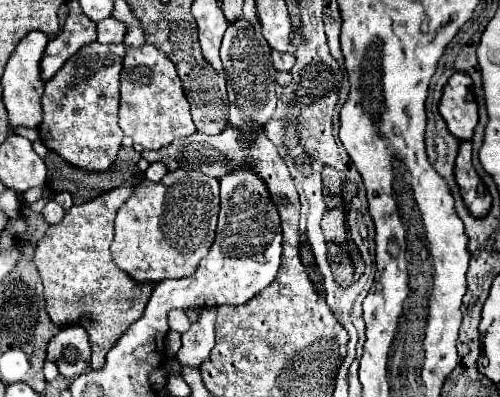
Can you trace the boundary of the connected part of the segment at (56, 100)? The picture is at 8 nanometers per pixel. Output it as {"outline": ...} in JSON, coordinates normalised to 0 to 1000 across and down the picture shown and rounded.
{"outline":[[[180,106],[92,207],[84,237],[88,297],[76,317],[80,353],[132,408],[168,428],[216,428],[224,418],[248,332],[236,317],[236,186],[244,176],[244,111]]]}

